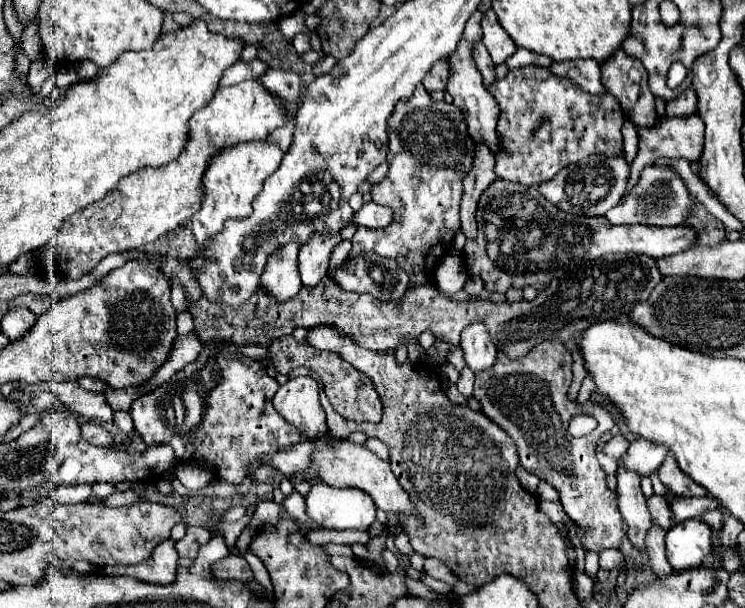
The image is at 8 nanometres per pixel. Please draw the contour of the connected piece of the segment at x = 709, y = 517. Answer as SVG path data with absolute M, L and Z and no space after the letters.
M711 511L711 513L703 515L701 519L713 527L713 547L717 547L717 535L721 529L721 511Z

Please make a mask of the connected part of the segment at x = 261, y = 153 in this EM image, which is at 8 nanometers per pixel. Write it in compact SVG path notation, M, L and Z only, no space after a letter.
M287 111L285 125L269 133L267 139L221 149L219 155L215 153L215 157L207 161L207 169L203 173L201 209L199 213L195 213L195 217L191 217L191 229L199 245L205 243L209 237L213 237L217 231L221 231L227 219L241 219L251 215L253 211L251 203L261 191L263 181L281 165L281 159L293 141L293 131L295 131L295 113Z

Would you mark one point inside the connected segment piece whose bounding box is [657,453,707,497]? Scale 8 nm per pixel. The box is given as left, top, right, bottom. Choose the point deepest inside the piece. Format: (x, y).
(671, 476)

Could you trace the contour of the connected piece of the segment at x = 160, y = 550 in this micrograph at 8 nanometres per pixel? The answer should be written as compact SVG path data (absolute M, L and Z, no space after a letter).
M167 539L159 543L153 551L153 555L137 565L115 565L115 567L105 567L105 575L127 575L143 583L155 583L155 585L169 585L177 577L177 551L175 551L175 541Z

